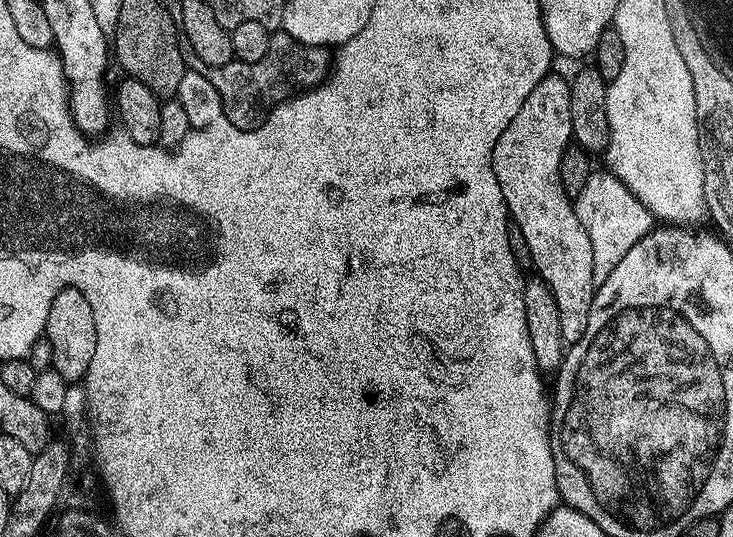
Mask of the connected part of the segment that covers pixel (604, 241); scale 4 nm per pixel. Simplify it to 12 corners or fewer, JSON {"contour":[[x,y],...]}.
{"contour":[[608,170],[574,207],[594,250],[594,282],[652,231],[651,210]]}

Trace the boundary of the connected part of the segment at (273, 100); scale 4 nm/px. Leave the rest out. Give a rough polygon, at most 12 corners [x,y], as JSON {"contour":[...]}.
{"contour":[[280,30],[262,62],[234,58],[206,73],[223,119],[267,121],[283,100],[322,80],[330,56]]}

